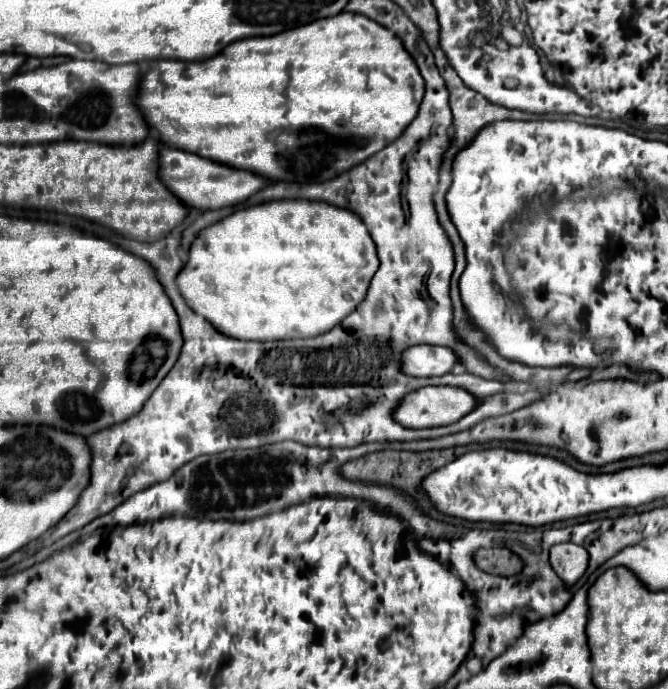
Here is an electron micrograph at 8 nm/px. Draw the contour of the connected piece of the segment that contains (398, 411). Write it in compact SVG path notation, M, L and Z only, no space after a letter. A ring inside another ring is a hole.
M426 386L426 388L420 388L418 392L406 394L406 396L398 402L398 408L394 408L394 418L396 418L398 424L402 424L404 428L446 426L446 424L452 424L452 422L460 420L462 416L466 416L476 404L478 404L478 400L476 400L472 394L468 394L466 390L462 390L462 388Z

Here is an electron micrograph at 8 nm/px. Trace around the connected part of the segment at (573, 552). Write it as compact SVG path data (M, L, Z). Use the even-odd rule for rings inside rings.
M556 544L550 548L550 564L566 584L574 584L588 566L588 552L576 544Z

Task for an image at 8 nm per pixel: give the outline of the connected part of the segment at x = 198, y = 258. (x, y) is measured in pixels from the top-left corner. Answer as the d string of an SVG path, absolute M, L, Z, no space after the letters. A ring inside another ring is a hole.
M274 200L274 202L264 202L264 204L256 204L256 206L238 210L226 216L224 220L204 228L192 242L190 254L188 254L186 264L182 266L182 272L178 272L178 286L186 302L194 308L194 312L206 318L224 336L234 336L236 340L256 340L256 342L286 340L286 338L314 338L314 336L328 332L336 324L340 324L364 300L370 280L378 270L378 264L380 262L376 256L376 246L364 222L358 216L354 216L354 212L336 208L324 202L312 202L312 200Z

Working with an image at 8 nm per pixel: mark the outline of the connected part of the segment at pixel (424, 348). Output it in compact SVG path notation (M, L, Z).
M418 344L402 352L402 372L408 376L442 376L452 370L456 356L448 348Z

